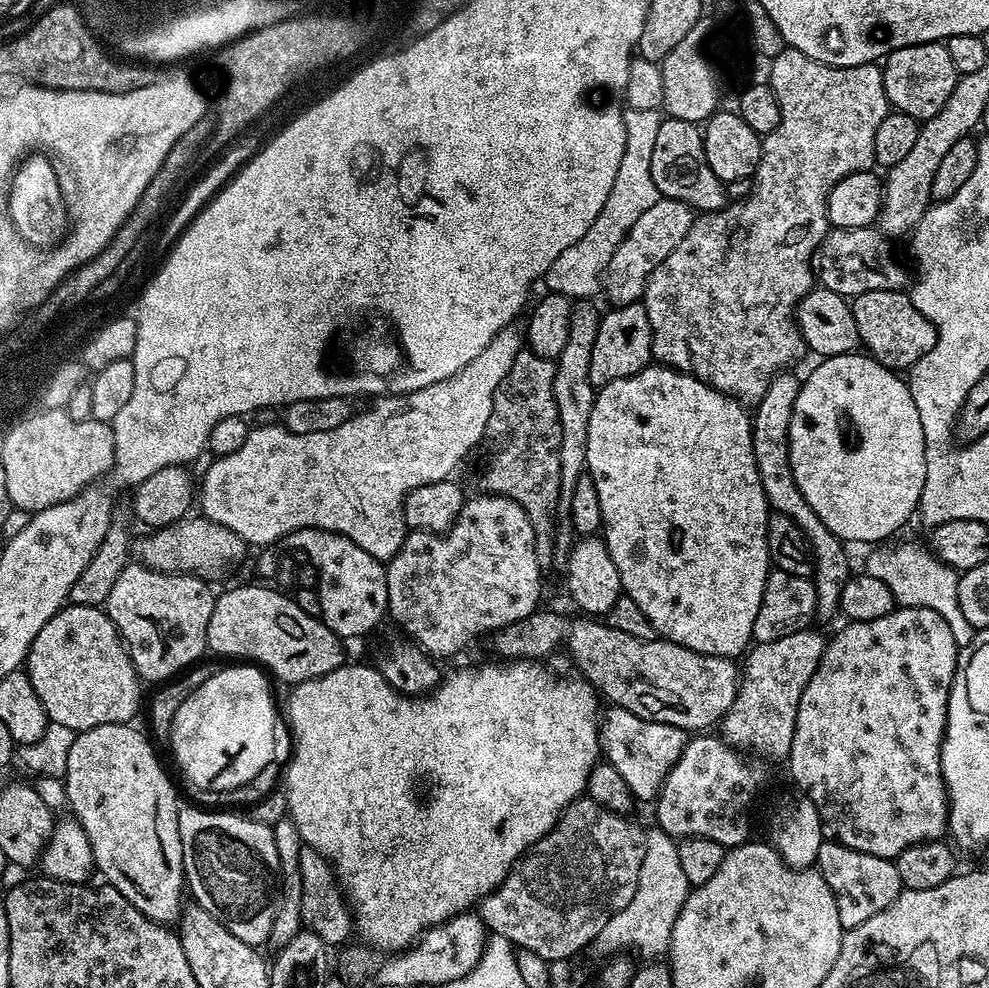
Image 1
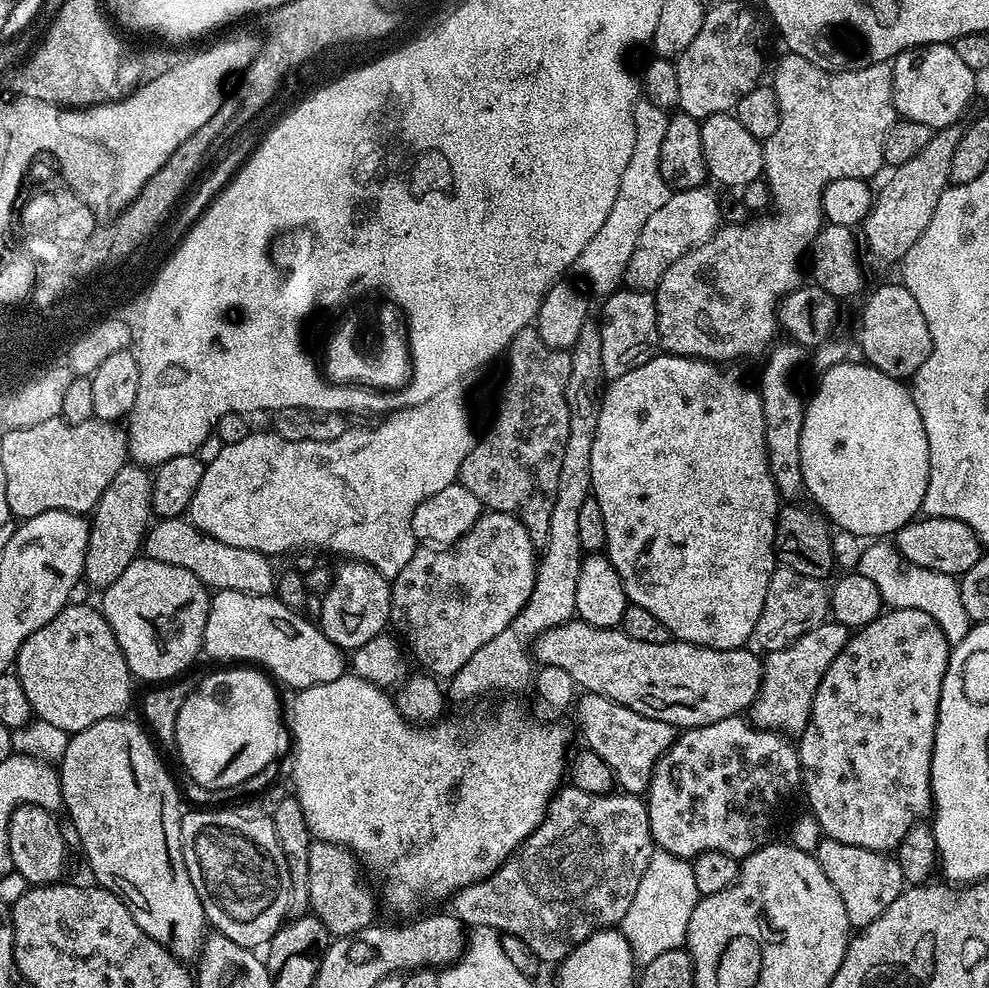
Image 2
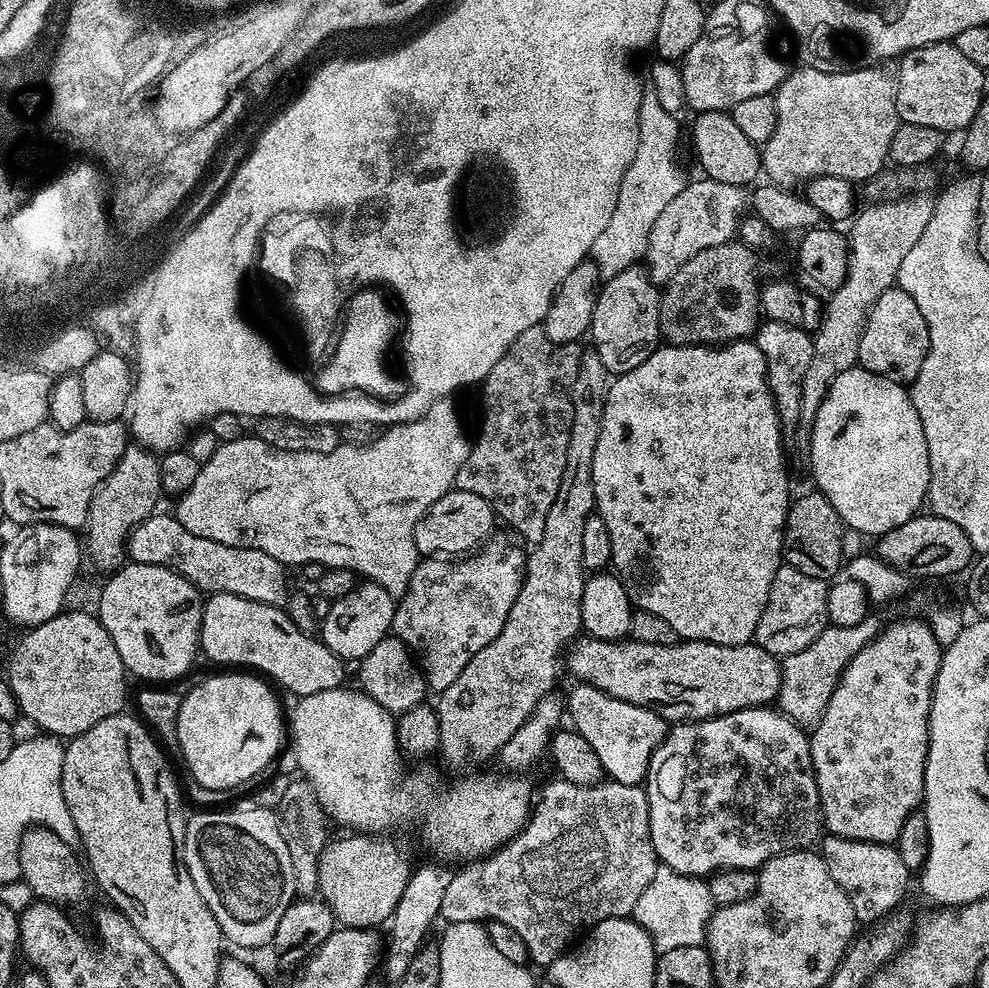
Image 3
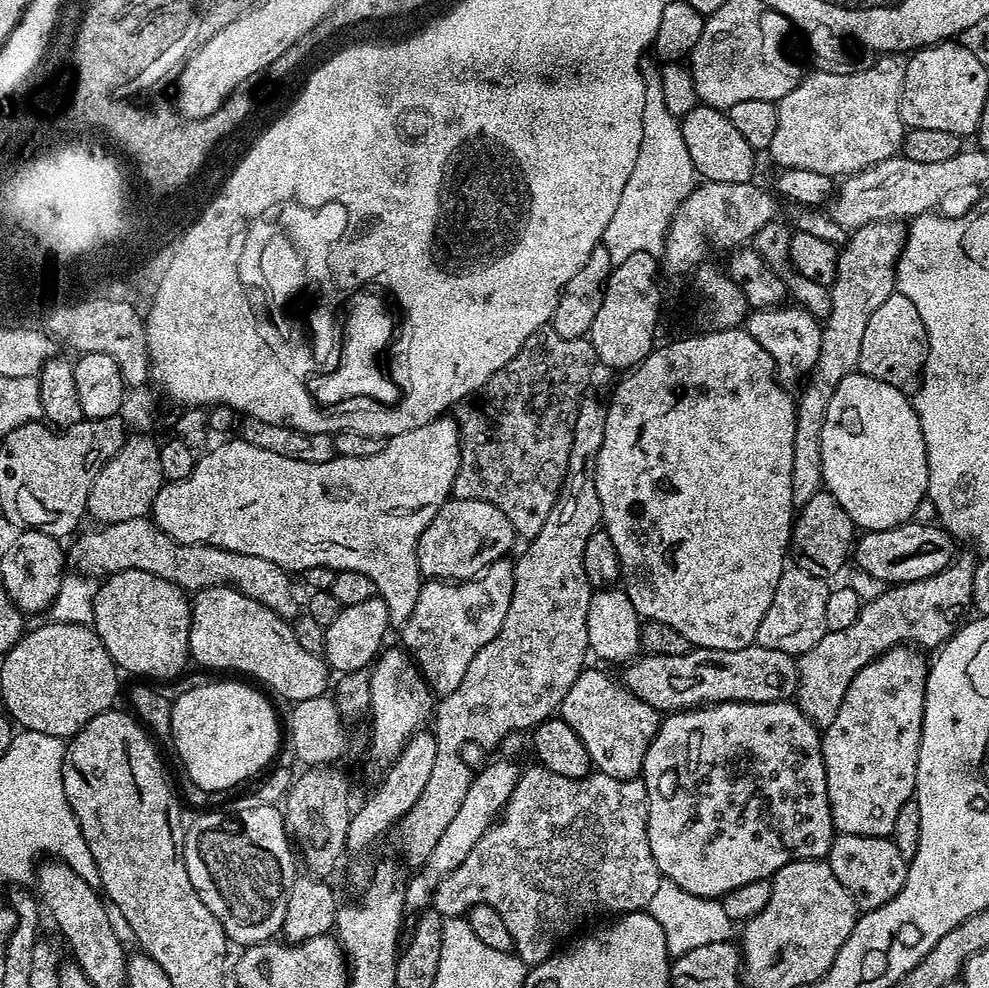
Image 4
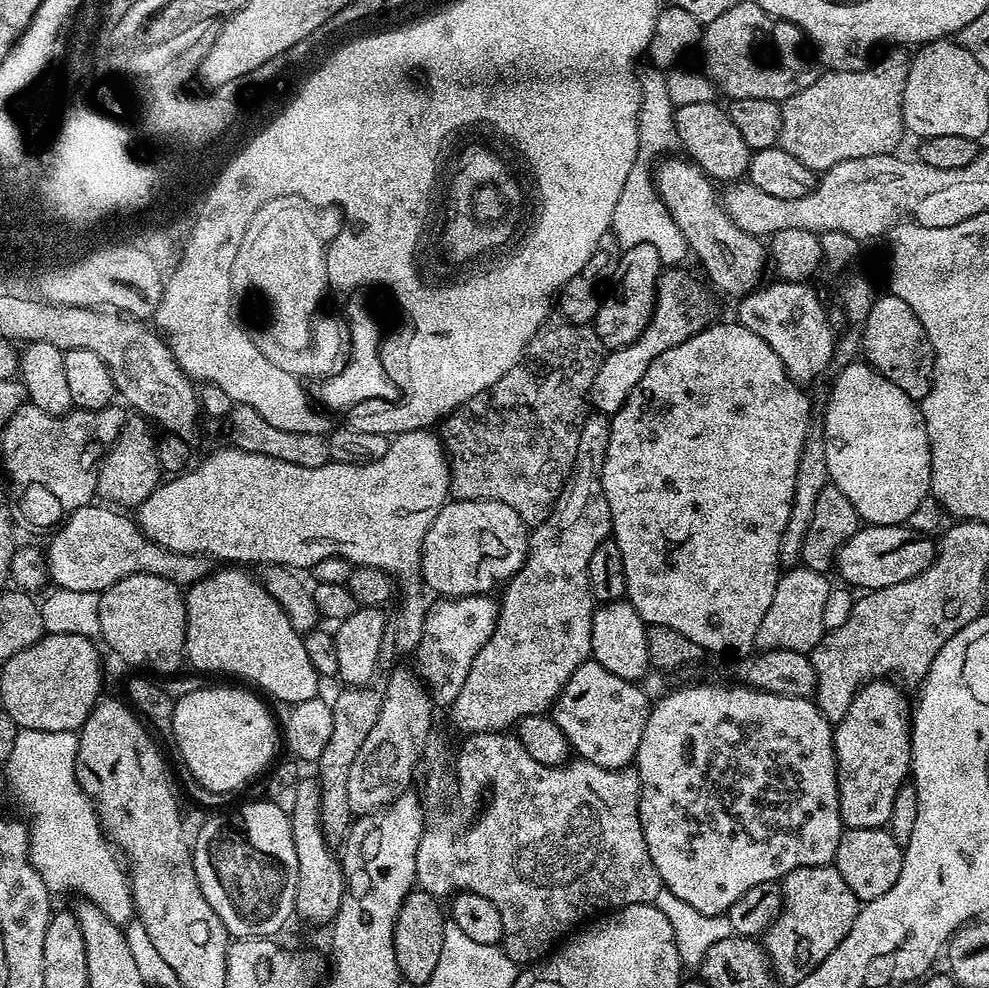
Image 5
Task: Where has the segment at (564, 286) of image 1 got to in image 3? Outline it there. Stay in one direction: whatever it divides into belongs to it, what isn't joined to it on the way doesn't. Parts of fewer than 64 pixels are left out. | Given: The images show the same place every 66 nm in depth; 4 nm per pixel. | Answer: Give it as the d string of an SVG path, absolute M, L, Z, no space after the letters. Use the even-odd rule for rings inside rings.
M645 91L638 110L638 150L634 154L634 162L626 170L622 178L622 186L618 190L618 206L614 206L614 214L610 214L610 222L606 230L594 238L594 246L590 253L596 261L601 277L622 274L622 270L639 265L645 259L650 242L650 230L654 230L654 222L658 222L658 214L666 210L666 205L678 198L678 194L686 183L684 172L680 169L680 160L676 151L680 148L680 124L677 113L665 110L658 102L658 94Z

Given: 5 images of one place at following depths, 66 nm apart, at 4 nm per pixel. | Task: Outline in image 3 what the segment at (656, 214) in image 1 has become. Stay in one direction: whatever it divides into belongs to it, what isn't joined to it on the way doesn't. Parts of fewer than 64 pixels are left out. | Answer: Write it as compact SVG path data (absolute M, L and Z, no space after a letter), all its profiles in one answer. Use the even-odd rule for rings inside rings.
M707 178L699 179L693 184L692 181L685 183L684 189L678 194L678 198L673 198L666 205L666 210L662 210L662 214L658 214L658 222L654 222L654 230L650 230L646 267L648 277L657 286L663 286L667 284L670 278L674 278L674 274L678 274L678 270L682 270L682 266L686 266L686 262L690 262L690 258L694 258L694 254L702 254L702 250L710 250L714 246L729 243L737 235L740 221L745 215L746 192L741 185L714 182Z

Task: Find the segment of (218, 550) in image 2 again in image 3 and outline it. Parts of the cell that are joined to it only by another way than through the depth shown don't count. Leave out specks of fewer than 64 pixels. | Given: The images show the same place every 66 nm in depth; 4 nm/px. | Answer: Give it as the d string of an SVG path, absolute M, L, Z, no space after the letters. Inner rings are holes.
M160 515L146 517L128 536L126 556L131 563L173 568L202 594L238 594L238 598L250 598L250 602L262 602L266 606L284 608L287 605L288 576L278 558L270 558L263 550L226 546L222 542L210 542L210 538L198 538L181 526L175 515Z

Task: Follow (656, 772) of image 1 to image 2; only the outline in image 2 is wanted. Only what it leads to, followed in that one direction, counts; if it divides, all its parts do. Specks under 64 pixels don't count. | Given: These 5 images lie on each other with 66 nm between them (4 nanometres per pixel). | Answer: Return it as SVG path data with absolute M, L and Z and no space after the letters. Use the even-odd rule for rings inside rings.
M593 692L581 695L575 701L575 710L580 732L584 735L583 743L593 748L598 758L602 758L606 766L610 766L617 785L628 794L647 793L652 781L652 771L656 769L656 763L664 757L669 746L675 742L677 729L666 722L634 714L634 710L618 702L610 702L610 698L602 698Z

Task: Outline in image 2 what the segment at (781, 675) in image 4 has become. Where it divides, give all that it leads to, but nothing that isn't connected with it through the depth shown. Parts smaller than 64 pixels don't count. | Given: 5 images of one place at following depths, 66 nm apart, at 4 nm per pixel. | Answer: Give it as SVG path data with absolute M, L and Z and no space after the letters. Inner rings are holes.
M579 618L567 620L565 624L545 632L534 644L537 661L542 660L545 665L564 670L566 674L570 674L576 686L581 689L584 687L585 693L593 692L602 698L610 698L610 702L618 702L634 710L634 714L666 722L677 730L710 726L722 718L738 716L751 709L764 677L764 666L755 651L748 651L747 647L714 650L678 639L666 644L638 642L638 638L630 638L630 634L620 628L590 626Z

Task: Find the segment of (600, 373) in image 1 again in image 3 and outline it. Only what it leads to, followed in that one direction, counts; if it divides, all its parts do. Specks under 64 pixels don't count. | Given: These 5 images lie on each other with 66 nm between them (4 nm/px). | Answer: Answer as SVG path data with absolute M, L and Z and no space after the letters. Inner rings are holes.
M644 266L627 268L622 274L614 274L603 281L596 294L590 340L596 343L594 350L598 358L602 358L602 366L606 366L613 377L634 370L634 366L642 366L642 362L661 347L661 295L661 289L648 277L648 269Z

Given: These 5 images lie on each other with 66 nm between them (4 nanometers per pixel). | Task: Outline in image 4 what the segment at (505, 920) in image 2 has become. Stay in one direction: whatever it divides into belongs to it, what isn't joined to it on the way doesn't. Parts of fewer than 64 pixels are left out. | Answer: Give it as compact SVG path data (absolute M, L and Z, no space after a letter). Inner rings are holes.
M539 766L525 767L520 773L517 785L510 794L508 804L505 805L502 815L493 822L479 838L470 854L463 859L462 864L449 874L436 888L434 908L441 916L464 916L469 908L485 904L494 906L498 914L502 914L502 922L510 929L510 938L514 945L515 955L526 966L541 964L553 955L565 943L564 939L579 926L583 920L591 916L600 916L603 912L608 914L623 914L625 912L638 912L647 909L650 898L654 898L654 890L658 890L661 882L660 871L654 862L654 854L650 854L650 838L648 837L648 795L643 779L619 780L610 778L606 773L596 770L587 776L578 778L562 778L562 774L554 774L550 770Z

